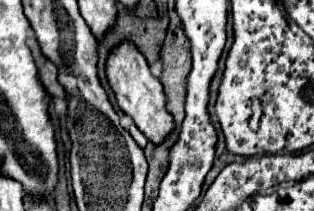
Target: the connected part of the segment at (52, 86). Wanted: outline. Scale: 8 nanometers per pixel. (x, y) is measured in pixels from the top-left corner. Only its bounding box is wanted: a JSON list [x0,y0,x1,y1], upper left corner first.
[39,59,65,99]

